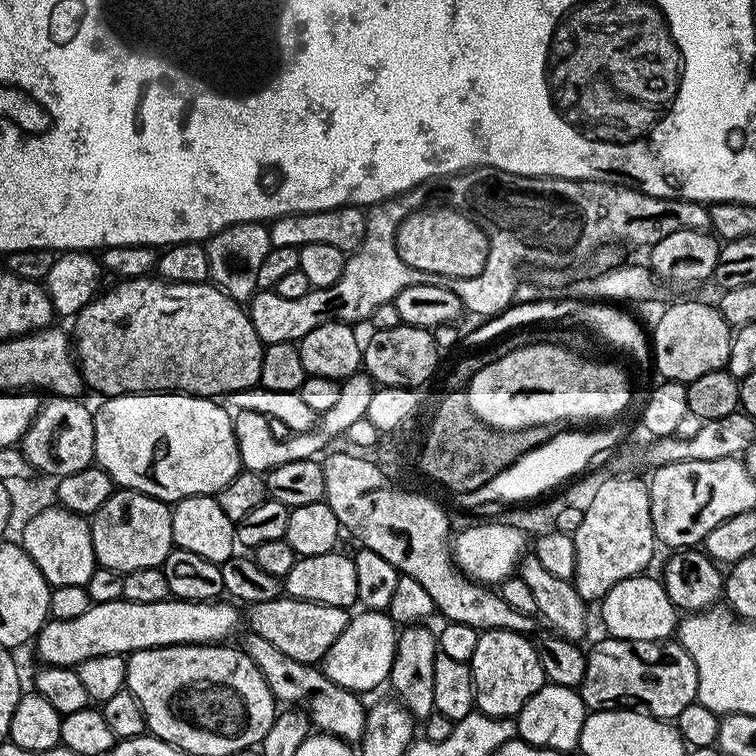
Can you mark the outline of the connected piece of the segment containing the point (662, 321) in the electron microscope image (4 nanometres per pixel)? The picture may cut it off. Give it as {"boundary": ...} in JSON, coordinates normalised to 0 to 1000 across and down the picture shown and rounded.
{"boundary":[[[899,397],[889,402],[868,423],[868,435],[860,439],[860,471],[868,476],[868,487],[878,503],[894,503],[899,508],[911,508],[918,500],[929,500],[929,495],[939,495],[951,487],[962,488],[966,474],[967,452],[971,435],[955,421],[951,406],[946,401],[935,402],[931,397]]]}

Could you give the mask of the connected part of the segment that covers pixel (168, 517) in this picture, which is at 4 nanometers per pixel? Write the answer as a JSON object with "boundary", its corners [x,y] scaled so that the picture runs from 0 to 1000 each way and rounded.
{"boundary":[[[149,649],[147,659],[122,679],[119,692],[127,745],[148,757],[163,759],[189,751],[210,751],[230,724],[226,671],[190,651]]]}

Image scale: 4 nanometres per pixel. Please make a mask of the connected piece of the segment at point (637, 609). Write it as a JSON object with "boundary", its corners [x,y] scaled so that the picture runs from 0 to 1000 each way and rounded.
{"boundary":[[[857,761],[835,762],[817,770],[792,795],[794,820],[808,845],[882,847],[896,835],[896,804],[886,796],[877,771]]]}

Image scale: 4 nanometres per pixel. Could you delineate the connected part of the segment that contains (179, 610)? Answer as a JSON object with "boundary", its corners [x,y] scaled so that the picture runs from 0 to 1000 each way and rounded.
{"boundary":[[[160,791],[122,799],[107,816],[67,819],[53,832],[45,856],[57,880],[99,882],[114,870],[135,869],[136,865],[167,868],[185,858],[230,852],[292,851],[320,825],[319,808],[316,812],[303,795],[292,796],[224,791],[214,796],[183,798]]]}

